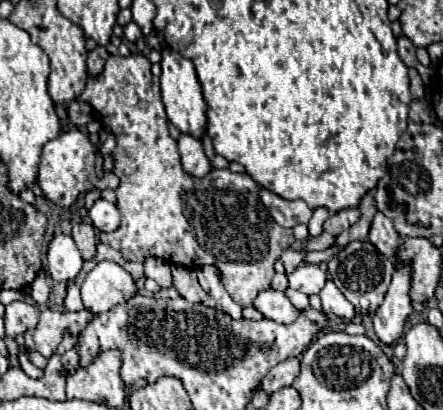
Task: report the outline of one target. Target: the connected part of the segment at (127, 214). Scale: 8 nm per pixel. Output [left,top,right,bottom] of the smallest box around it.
[79,54,295,306]

